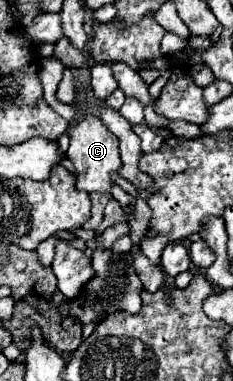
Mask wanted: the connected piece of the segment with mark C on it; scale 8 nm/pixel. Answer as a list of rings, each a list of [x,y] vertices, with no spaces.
[[[84,115],[68,129],[70,137],[70,147],[66,151],[68,159],[76,167],[76,187],[80,191],[92,193],[92,191],[110,191],[112,179],[110,173],[118,171],[120,165],[120,149],[118,149],[118,139],[106,129],[106,125],[96,117],[96,115]]]

